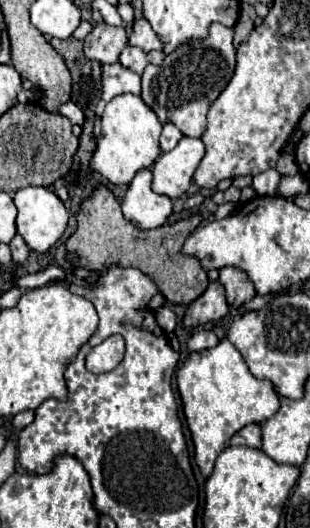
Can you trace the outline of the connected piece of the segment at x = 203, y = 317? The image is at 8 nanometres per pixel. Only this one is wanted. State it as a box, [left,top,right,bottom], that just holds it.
[183,281,229,331]

